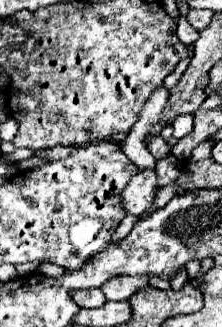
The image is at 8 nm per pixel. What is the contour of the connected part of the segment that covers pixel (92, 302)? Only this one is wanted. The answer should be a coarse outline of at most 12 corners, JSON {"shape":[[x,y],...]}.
{"shape":[[99,288],[75,290],[71,298],[79,308],[99,308],[105,296]]}

